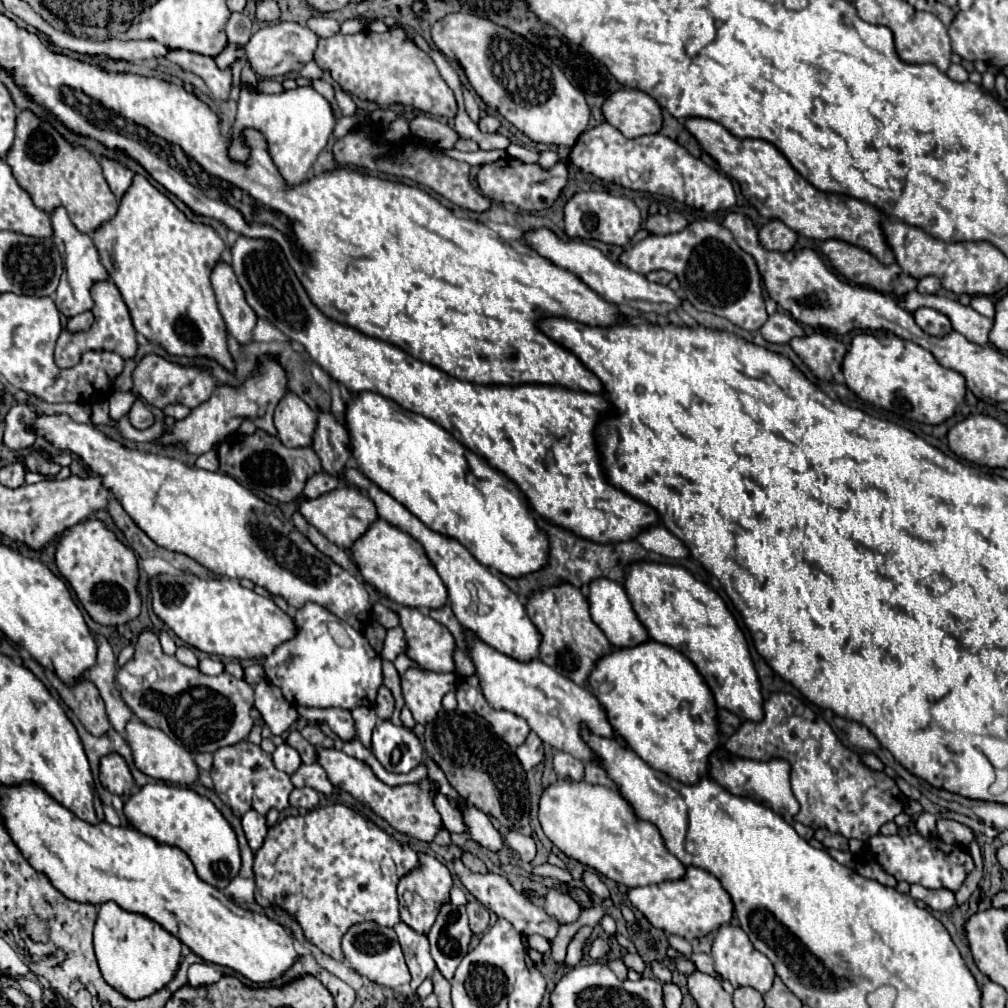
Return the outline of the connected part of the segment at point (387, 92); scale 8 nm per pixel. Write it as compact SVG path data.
M390 26L384 34L364 32L362 44L358 44L358 34L336 34L326 40L322 38L318 42L314 62L324 72L330 72L332 80L336 80L344 92L354 94L360 100L376 102L378 106L404 104L432 116L456 116L458 106L454 92L440 76L432 58L406 34L404 26Z

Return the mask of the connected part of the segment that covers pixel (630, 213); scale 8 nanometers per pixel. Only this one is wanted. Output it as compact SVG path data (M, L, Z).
M590 190L574 194L564 206L564 232L570 238L600 240L606 244L624 246L640 230L642 216L636 204L624 196L612 196L607 190Z

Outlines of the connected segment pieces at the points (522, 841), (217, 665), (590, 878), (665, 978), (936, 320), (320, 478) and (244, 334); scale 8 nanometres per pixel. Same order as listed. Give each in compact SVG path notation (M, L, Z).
M510 832L504 836L504 840L524 862L532 862L532 858L536 856L536 844L530 836L524 836L520 832Z
M202 658L198 664L198 670L204 674L210 674L210 676L216 676L216 674L224 672L224 664L220 660L214 660L214 658Z
M584 870L584 874L582 874L582 882L584 882L584 886L586 886L594 896L598 896L598 898L602 898L602 900L610 896L606 884L598 878L596 872L588 872L588 870Z
M654 960L654 962L650 962L650 968L652 968L654 976L656 976L660 982L670 982L670 980L672 980L666 962L658 962L658 960Z
M918 308L914 312L914 320L924 332L932 336L946 336L952 330L950 320L942 312L936 312L932 308Z
M322 470L322 472L316 472L312 478L308 478L306 488L304 488L304 496L316 498L320 494L326 494L326 492L334 490L334 488L338 488L338 478L330 476Z
M220 260L212 270L212 288L216 292L218 310L226 322L228 332L238 340L238 344L248 344L252 340L252 328L256 324L256 314L244 298L236 274L230 264Z

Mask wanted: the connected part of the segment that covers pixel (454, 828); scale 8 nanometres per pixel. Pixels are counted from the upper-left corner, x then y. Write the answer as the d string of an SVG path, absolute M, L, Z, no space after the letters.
M436 794L432 802L434 802L436 812L438 812L440 818L442 818L442 826L444 826L448 832L466 832L464 822L460 820L460 812L446 800L444 794Z

